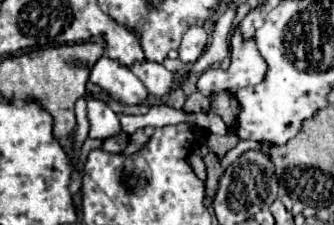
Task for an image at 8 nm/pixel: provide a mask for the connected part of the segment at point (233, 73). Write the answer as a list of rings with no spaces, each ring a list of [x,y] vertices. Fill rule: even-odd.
[[[234,29],[230,39],[230,67],[224,69],[206,69],[198,79],[198,91],[208,99],[216,93],[236,93],[236,89],[258,85],[264,81],[268,65],[260,57],[254,39],[244,41],[240,29]]]

